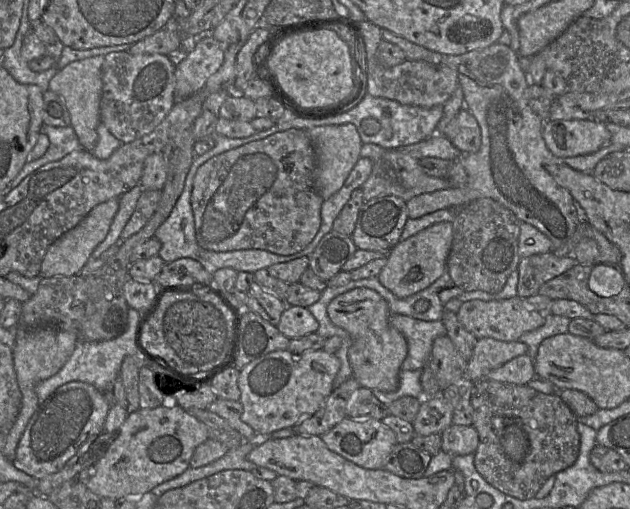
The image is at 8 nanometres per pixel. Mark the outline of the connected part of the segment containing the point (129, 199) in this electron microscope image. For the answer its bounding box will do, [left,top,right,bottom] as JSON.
[91,181,142,258]

